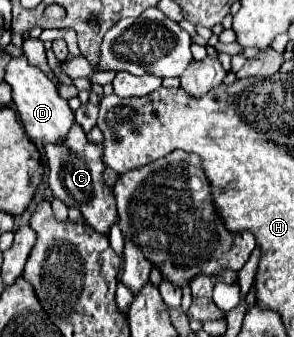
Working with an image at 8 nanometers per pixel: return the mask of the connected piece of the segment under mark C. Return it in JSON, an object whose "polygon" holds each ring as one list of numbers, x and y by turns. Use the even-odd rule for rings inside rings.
{"polygon":[[76,121,74,127,70,127,70,135,66,137,68,141,64,145,42,143,50,167,48,185,54,197,64,201,68,207,78,207,90,227,94,227,102,235,108,235,110,227,118,221,118,213,116,213,116,201,112,189,106,187,102,179,102,171,106,169,102,161,102,147,98,143,90,143,86,139,86,133,82,131,82,127,78,127]]}

